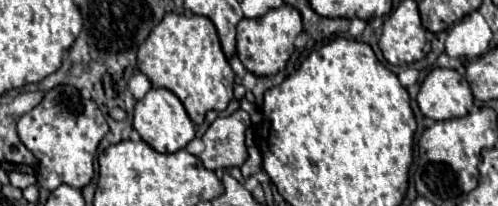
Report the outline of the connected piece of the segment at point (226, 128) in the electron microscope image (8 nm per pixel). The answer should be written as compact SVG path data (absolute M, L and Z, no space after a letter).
M236 115L218 117L202 135L204 151L200 159L204 167L210 171L240 167L248 157L244 143L246 127Z

